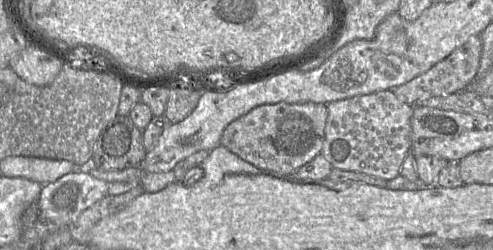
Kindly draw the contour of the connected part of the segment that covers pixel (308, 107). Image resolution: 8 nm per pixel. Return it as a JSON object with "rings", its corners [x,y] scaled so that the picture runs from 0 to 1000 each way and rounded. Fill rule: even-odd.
{"rings":[[[621,408],[533,416],[460,500],[448,576],[515,664],[590,700],[653,612],[663,416]]]}

